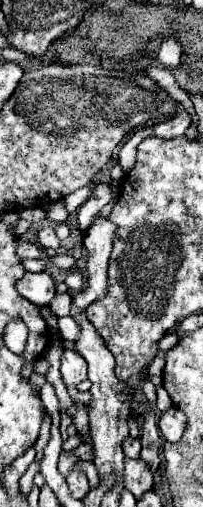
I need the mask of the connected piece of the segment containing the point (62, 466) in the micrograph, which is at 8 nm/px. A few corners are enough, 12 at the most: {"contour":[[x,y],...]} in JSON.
{"contour":[[63,451],[58,470],[65,477],[79,459],[72,451]]}

